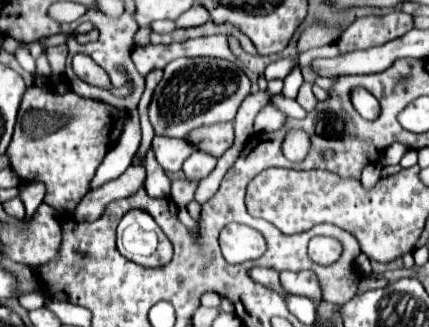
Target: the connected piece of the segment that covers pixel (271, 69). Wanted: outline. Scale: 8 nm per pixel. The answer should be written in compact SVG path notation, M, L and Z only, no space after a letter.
M282 57L282 59L278 59L278 61L274 61L274 63L270 63L270 65L266 67L264 77L266 77L266 81L272 81L272 79L284 79L284 77L294 69L294 65L296 65L294 59Z

